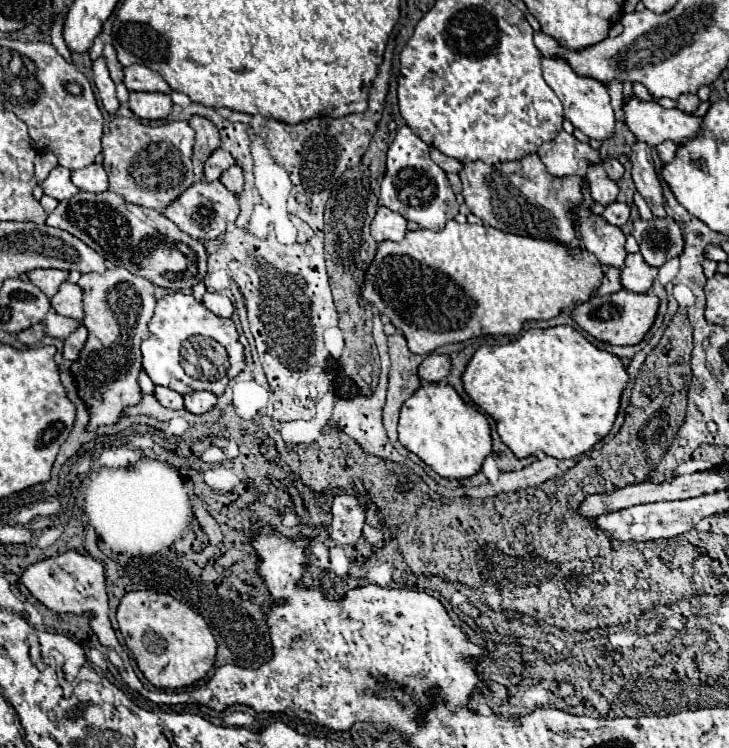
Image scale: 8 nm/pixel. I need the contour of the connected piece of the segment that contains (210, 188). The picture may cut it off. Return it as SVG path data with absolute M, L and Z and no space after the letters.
M216 180L210 184L208 182L194 182L180 198L176 198L176 202L172 206L166 208L164 216L170 218L188 236L200 240L200 238L220 236L226 230L226 226L236 220L238 212L240 212L238 196L234 192L228 192L228 188L224 188L224 184L220 184L220 180Z

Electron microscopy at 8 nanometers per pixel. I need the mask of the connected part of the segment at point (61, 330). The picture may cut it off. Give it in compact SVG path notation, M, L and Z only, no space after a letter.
M52 310L46 314L44 324L46 324L44 332L46 332L48 336L56 336L56 338L64 338L64 336L68 336L68 332L72 332L72 328L82 326L80 320L72 320L72 318L68 318L68 316L60 316L60 314L52 312Z

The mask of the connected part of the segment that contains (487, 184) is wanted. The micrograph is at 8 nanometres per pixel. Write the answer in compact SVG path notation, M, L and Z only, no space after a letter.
M528 154L522 160L502 162L498 166L486 166L484 162L464 162L458 176L462 180L462 196L470 212L482 218L484 224L512 234L558 240L566 246L570 246L576 238L568 208L582 202L582 180L578 176L552 178L536 154Z

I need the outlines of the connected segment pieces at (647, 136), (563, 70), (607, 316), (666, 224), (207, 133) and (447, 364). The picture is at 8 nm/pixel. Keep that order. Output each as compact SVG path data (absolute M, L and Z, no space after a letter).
M630 94L622 104L622 112L630 132L650 146L656 146L664 140L680 144L686 138L692 138L702 122L702 118L688 116L678 108L666 110L658 102L644 102L634 94Z
M542 56L542 72L544 72L546 84L560 98L560 102L564 106L564 116L574 124L574 128L582 130L586 136L590 136L594 140L606 140L614 132L614 122L616 122L614 110L610 104L608 90L602 82L576 74L572 70L572 66L564 58L558 58L558 56L554 56L554 58Z
M620 290L610 296L592 296L588 302L578 304L572 310L572 318L578 322L580 328L584 328L596 340L618 344L618 346L632 346L642 342L646 332L652 328L658 314L658 304L660 304L658 296Z
M654 218L650 222L636 220L634 236L644 260L658 268L670 258L682 254L684 248L684 232L672 218Z
M192 116L188 124L196 132L192 160L194 160L194 174L200 178L204 160L220 146L220 134L218 134L218 128L208 118L202 118L202 116Z
M434 352L434 354L428 354L426 360L420 364L418 376L420 380L426 380L426 382L442 382L450 374L450 368L452 368L450 356Z

